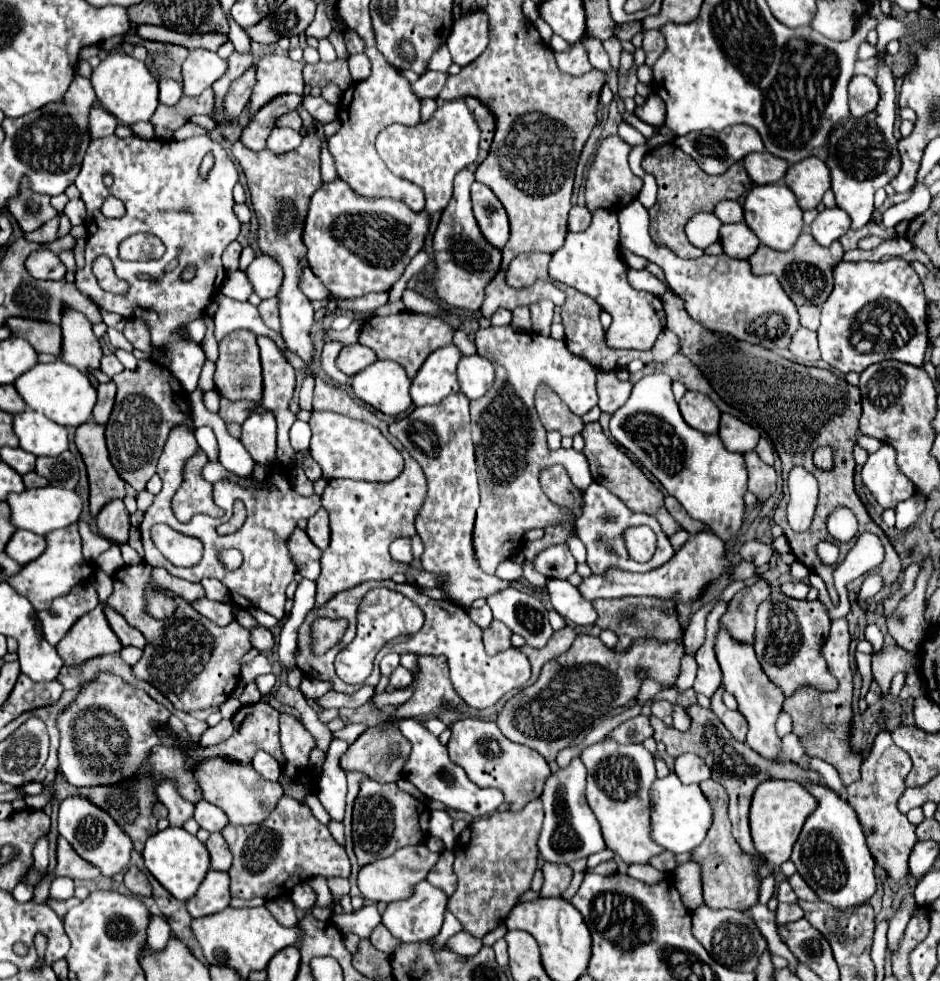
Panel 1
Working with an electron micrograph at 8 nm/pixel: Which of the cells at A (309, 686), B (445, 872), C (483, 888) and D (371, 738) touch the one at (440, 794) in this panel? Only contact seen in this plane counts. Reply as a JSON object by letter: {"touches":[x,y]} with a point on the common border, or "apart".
{"A":"apart","B":"apart","C":{"touches":[487,815]},"D":{"touches":[409,744]}}

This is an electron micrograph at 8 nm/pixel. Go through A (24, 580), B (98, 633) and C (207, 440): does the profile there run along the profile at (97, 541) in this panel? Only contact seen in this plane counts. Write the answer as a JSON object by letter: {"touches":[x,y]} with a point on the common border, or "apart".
{"A":{"touches":[81,543]},"B":"apart","C":"apart"}

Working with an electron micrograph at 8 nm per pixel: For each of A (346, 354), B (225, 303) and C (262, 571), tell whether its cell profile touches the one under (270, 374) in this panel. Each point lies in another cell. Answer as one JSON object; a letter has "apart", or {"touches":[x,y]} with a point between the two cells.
{"A":"apart","B":{"touches":[274,343]},"C":{"touches":[284,467]}}

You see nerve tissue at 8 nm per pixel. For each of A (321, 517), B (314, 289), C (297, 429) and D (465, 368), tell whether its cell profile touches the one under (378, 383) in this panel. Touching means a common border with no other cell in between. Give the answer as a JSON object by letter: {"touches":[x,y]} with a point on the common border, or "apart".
{"A":"apart","B":"apart","C":"apart","D":"apart"}

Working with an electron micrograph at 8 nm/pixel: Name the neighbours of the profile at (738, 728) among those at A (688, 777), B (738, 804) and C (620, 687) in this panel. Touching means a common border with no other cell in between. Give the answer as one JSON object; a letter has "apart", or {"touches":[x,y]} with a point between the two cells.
{"A":"apart","B":{"touches":[725,727]},"C":"apart"}

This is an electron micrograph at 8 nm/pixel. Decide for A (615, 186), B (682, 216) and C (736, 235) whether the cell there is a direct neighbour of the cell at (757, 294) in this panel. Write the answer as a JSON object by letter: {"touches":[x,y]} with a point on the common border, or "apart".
{"A":{"touches":[626,204]},"B":{"touches":[665,245]},"C":{"touches":[734,257]}}

